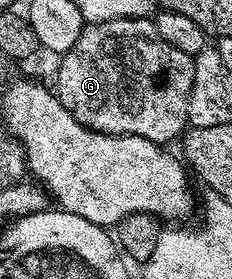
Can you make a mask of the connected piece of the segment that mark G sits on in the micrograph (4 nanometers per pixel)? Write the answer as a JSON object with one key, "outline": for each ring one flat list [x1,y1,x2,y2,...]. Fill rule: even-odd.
{"outline":[[112,19,90,23,79,33,79,41,60,56,55,94,63,106,93,131,108,135,141,135,147,141,169,145,186,130,187,101,191,95,194,56,167,45,155,29,153,19]]}

